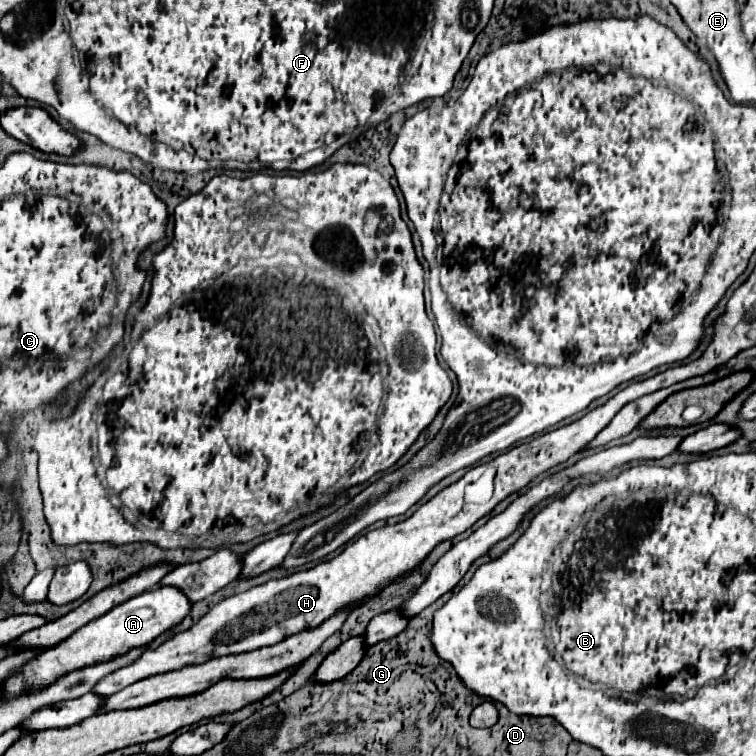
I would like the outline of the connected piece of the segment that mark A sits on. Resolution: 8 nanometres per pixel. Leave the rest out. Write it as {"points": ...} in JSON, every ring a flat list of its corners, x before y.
{"points":[[158,585,156,589,144,591,132,599,124,601,122,605,110,609,106,615,94,619,92,623,84,625,82,629,72,633,72,637,64,639,60,645,50,647,44,653,40,653,40,657,36,657,26,667,22,667,20,675,6,681,4,693,6,693,6,697,12,697,12,695,18,695,32,687,38,689,38,687,52,683,62,673,80,669,84,665,94,665,96,661,98,663,108,661,120,653,126,653,128,649,148,645,158,635,162,635,168,629,182,623,184,617,190,613,190,609,192,609,192,603,188,601,188,597,184,597,184,593,180,589,174,589,170,585,164,585,164,587]]}

